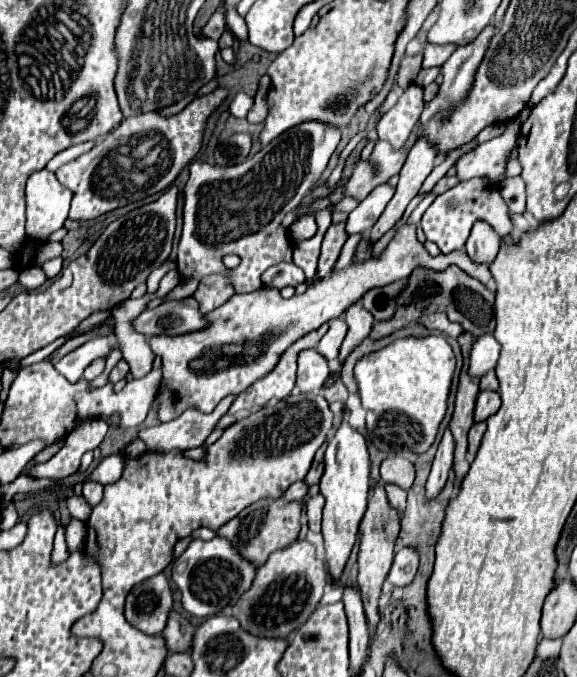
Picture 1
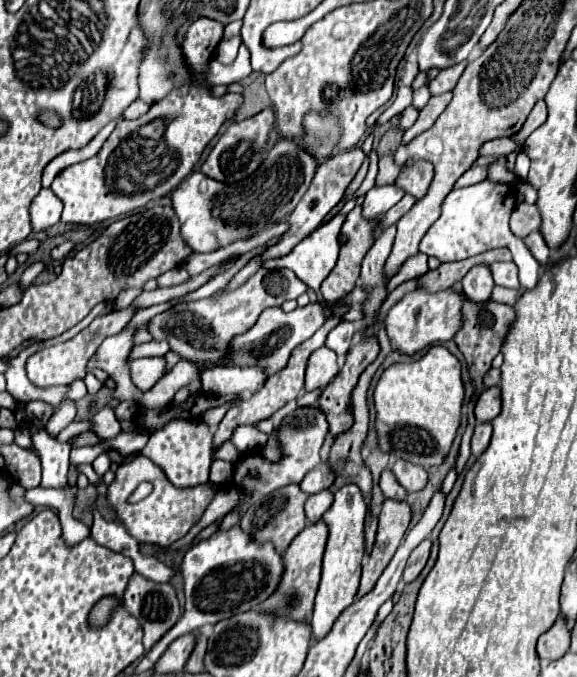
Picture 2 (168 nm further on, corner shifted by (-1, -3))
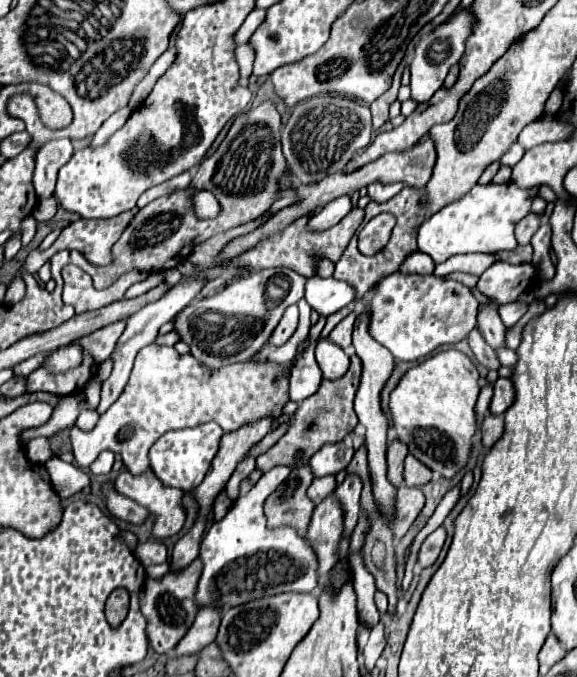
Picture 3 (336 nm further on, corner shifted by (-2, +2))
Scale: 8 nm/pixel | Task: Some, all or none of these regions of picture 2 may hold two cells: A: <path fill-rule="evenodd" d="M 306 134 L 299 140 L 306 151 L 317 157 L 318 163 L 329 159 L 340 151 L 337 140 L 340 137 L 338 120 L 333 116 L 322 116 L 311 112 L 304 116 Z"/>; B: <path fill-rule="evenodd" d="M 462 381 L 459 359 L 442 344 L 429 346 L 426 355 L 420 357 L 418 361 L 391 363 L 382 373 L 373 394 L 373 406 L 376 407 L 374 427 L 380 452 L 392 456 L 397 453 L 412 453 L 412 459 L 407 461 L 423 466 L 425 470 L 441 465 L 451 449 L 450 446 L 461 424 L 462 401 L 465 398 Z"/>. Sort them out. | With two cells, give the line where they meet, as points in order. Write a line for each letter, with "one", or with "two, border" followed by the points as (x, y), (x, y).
A: one
B: one

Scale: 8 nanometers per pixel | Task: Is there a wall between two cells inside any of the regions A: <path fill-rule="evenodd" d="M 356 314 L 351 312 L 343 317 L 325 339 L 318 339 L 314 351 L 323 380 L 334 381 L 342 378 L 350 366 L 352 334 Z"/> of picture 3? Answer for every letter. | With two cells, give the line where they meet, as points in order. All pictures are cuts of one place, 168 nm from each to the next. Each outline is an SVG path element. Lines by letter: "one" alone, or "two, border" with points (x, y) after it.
A: two, border (328, 336), (339, 346), (350, 354)

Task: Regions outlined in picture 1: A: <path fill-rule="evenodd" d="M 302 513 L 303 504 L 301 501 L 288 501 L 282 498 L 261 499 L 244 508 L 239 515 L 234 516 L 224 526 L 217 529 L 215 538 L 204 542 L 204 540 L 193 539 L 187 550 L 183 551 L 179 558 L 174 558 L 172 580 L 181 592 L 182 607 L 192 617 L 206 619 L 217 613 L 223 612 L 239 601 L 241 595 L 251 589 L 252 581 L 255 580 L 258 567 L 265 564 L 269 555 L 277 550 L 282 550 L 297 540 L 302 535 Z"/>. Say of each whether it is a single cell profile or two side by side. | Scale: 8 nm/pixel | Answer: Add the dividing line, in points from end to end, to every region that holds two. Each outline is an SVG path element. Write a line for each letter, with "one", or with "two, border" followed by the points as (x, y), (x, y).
A: two, border (217, 536), (227, 538), (245, 558), (250, 559), (258, 566)

